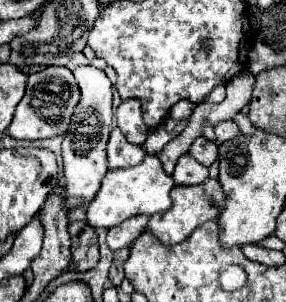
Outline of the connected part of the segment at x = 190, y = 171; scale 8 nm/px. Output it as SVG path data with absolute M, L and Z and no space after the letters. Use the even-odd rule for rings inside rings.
M183 154L177 160L175 172L173 172L173 180L177 186L201 184L207 176L209 176L209 170L203 164L197 164L197 160L193 160L189 154Z

